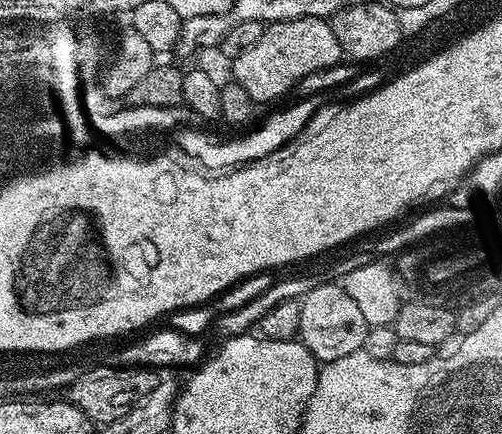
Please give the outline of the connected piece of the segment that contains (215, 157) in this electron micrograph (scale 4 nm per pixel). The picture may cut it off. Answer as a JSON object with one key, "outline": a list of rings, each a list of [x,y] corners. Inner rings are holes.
{"outline":[[[309,95],[299,99],[298,103],[274,113],[266,122],[262,123],[255,132],[242,138],[232,140],[220,140],[212,134],[190,130],[191,127],[180,126],[172,133],[170,138],[171,145],[183,148],[185,151],[198,158],[203,169],[214,172],[222,172],[233,169],[239,165],[247,165],[266,155],[274,154],[281,147],[288,145],[292,139],[296,138],[308,125],[309,120],[317,111],[322,108],[321,97],[319,95]]]}

